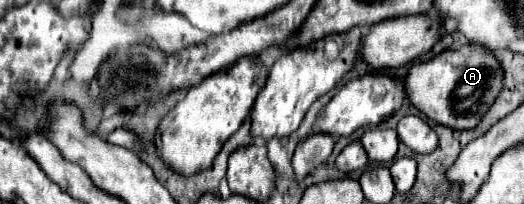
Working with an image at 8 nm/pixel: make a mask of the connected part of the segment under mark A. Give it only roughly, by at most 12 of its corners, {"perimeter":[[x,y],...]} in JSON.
{"perimeter":[[465,44],[403,78],[409,104],[455,130],[475,128],[503,72]]}

